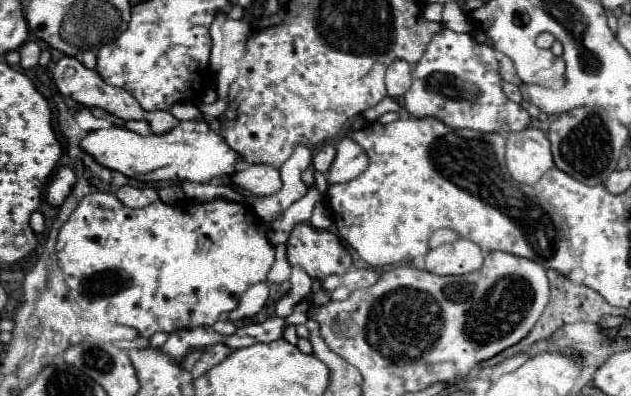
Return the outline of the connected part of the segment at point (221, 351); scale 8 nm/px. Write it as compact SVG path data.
M216 344L216 346L206 348L204 354L202 354L202 358L198 360L198 364L196 364L194 370L192 370L192 378L196 380L196 378L202 376L204 372L208 372L208 370L214 368L216 364L220 364L228 354L230 354L230 348L224 346L224 344Z

